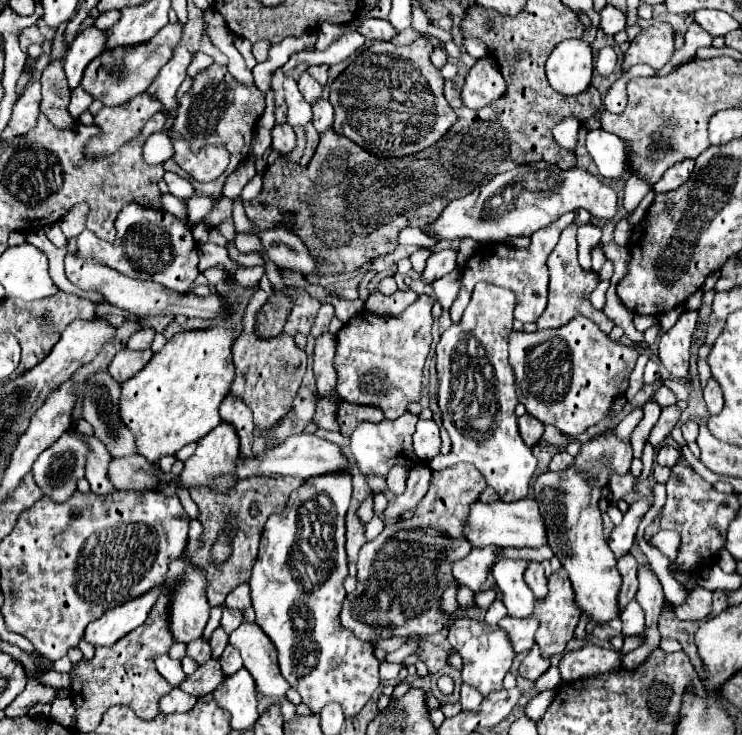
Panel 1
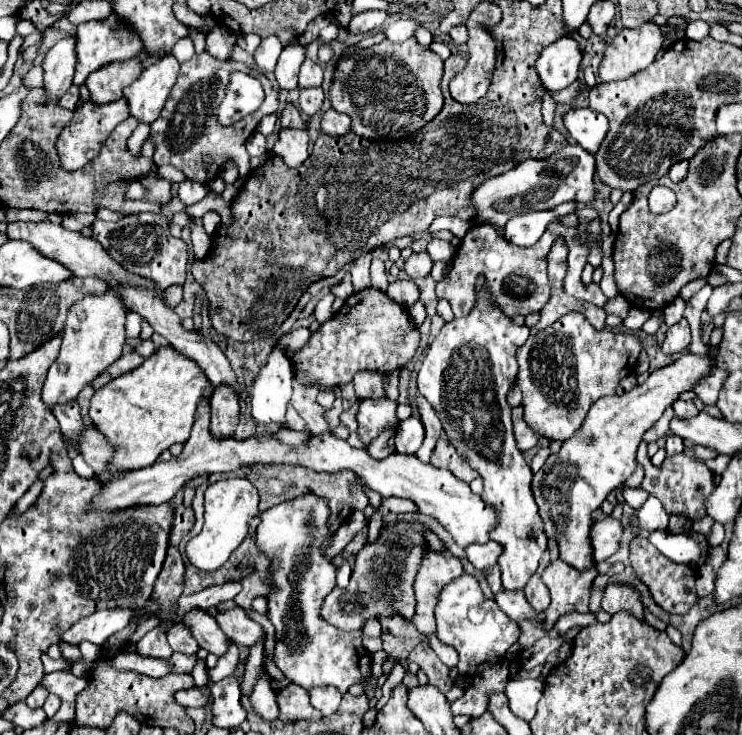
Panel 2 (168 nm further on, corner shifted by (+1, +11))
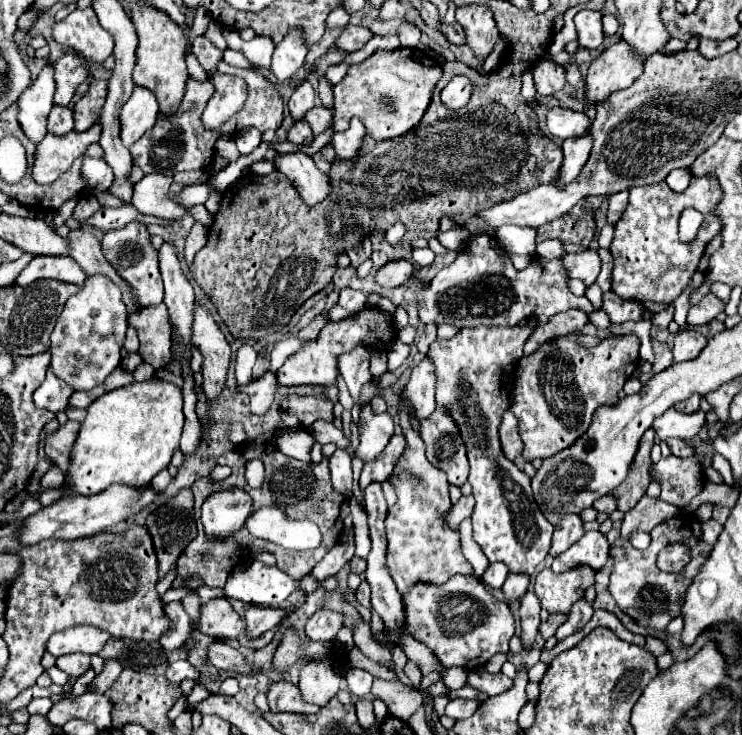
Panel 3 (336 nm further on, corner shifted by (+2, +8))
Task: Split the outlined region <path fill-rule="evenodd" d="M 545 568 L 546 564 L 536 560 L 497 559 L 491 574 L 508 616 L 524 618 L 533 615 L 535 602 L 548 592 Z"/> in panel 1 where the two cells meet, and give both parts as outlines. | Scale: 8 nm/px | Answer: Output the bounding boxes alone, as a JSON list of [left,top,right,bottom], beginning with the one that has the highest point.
[[491,557,537,618],[524,560,548,599]]

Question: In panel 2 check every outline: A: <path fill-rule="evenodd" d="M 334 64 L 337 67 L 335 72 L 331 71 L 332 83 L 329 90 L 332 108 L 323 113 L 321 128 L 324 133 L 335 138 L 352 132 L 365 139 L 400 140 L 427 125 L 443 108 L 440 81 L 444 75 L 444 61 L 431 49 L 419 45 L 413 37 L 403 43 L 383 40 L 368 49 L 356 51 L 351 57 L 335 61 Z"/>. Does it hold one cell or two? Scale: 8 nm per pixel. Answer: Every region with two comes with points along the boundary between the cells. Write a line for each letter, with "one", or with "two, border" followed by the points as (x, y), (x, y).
A: two, border (331, 108), (344, 112), (349, 117), (352, 131)

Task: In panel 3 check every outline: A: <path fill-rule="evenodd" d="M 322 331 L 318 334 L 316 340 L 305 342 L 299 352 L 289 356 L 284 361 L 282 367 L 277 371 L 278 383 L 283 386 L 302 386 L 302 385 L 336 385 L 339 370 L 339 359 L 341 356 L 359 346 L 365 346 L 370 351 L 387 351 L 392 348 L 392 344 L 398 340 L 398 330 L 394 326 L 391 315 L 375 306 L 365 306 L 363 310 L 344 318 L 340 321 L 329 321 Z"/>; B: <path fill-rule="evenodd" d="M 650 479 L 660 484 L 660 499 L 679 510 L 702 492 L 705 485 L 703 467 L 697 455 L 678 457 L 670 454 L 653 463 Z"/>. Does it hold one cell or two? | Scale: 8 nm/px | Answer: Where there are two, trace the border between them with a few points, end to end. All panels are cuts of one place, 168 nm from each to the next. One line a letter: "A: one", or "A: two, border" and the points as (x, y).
A: one
B: one

